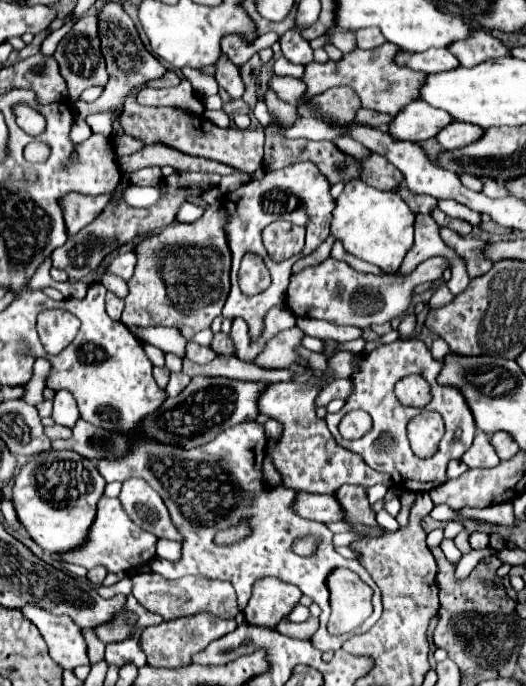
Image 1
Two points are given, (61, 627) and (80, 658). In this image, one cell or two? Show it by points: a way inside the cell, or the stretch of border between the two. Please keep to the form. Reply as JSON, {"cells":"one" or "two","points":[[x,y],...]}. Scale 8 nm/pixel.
{"cells":"one","points":[[78,654]]}

